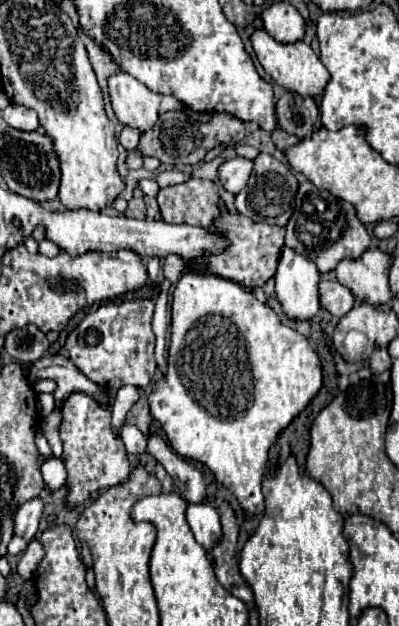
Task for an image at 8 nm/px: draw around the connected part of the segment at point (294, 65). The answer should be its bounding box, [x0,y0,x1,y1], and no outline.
[251,30,327,96]

